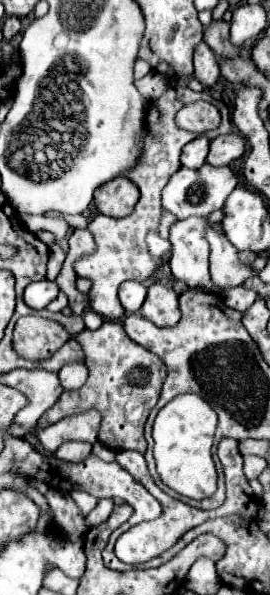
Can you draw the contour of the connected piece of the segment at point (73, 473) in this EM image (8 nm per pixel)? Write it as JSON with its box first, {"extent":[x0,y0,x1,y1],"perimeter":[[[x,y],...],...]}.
{"extent":[56,455,162,571],"perimeter":[[[88,455],[82,463],[58,463],[58,469],[56,469],[56,471],[58,471],[64,479],[68,479],[70,483],[74,483],[76,489],[84,489],[84,491],[88,491],[90,495],[94,495],[94,497],[98,497],[98,499],[100,499],[100,497],[118,497],[118,499],[124,499],[128,505],[132,505],[132,509],[134,509],[132,517],[110,535],[110,541],[108,541],[108,545],[106,545],[104,551],[102,551],[104,565],[106,565],[108,569],[114,569],[114,571],[130,571],[130,569],[132,569],[130,565],[124,565],[124,563],[120,563],[120,559],[116,559],[116,555],[114,555],[114,543],[116,543],[116,539],[118,539],[120,533],[124,533],[124,531],[127,531],[130,527],[136,525],[136,523],[156,519],[156,517],[162,513],[160,503],[158,503],[126,469],[122,469],[118,463],[106,463],[106,461],[102,461],[100,457],[96,457],[96,455]]]}

